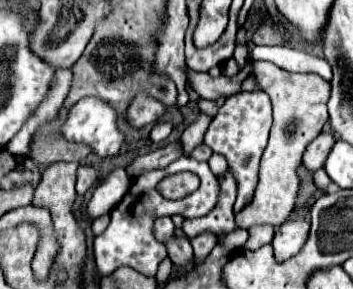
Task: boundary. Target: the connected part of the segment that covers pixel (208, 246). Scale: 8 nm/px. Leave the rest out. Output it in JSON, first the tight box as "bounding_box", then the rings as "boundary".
{"bounding_box":[191,234,217,262],"boundary":[[[199,234],[191,240],[191,246],[195,250],[195,262],[201,262],[217,244],[215,234]]]}

